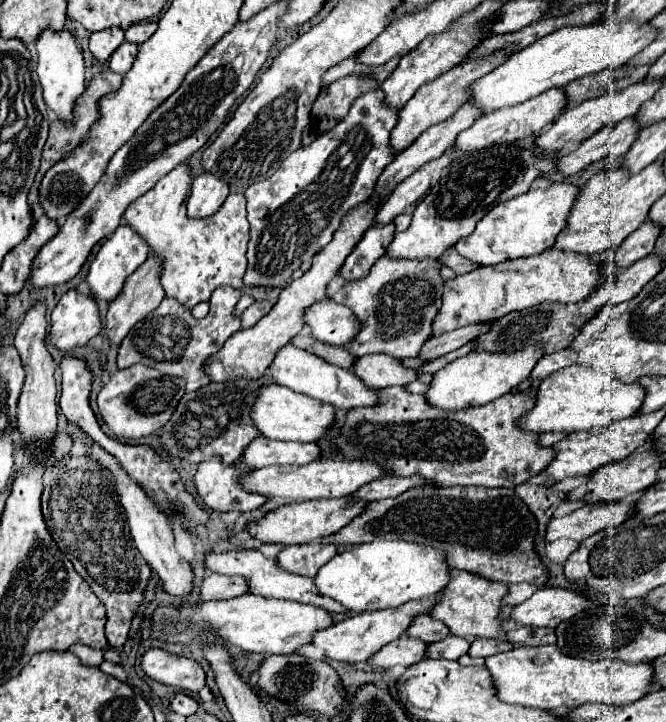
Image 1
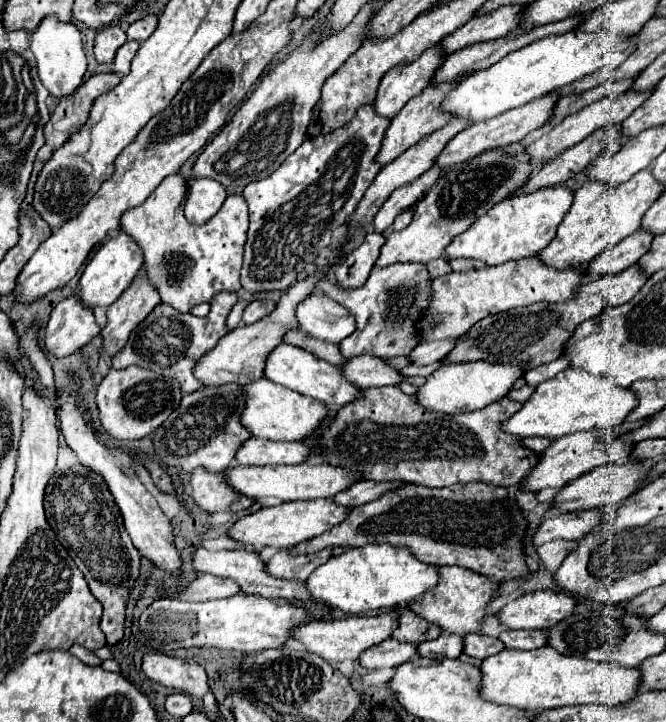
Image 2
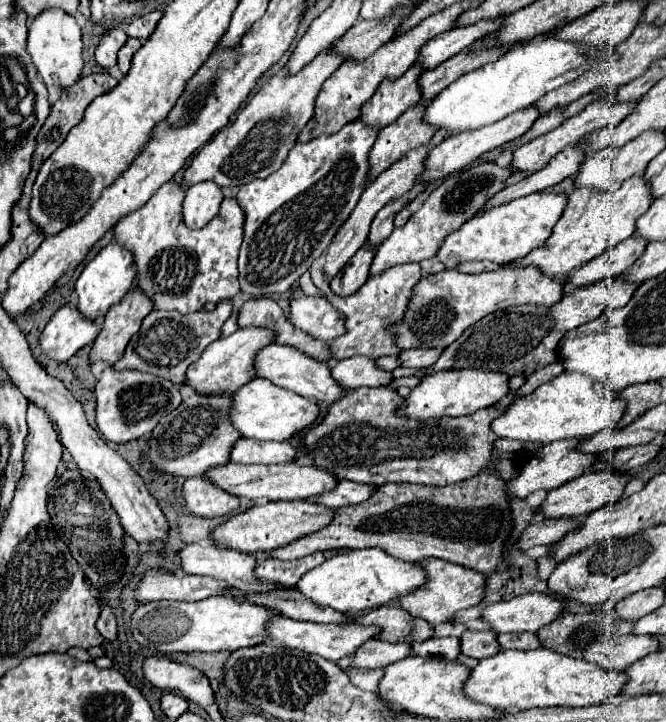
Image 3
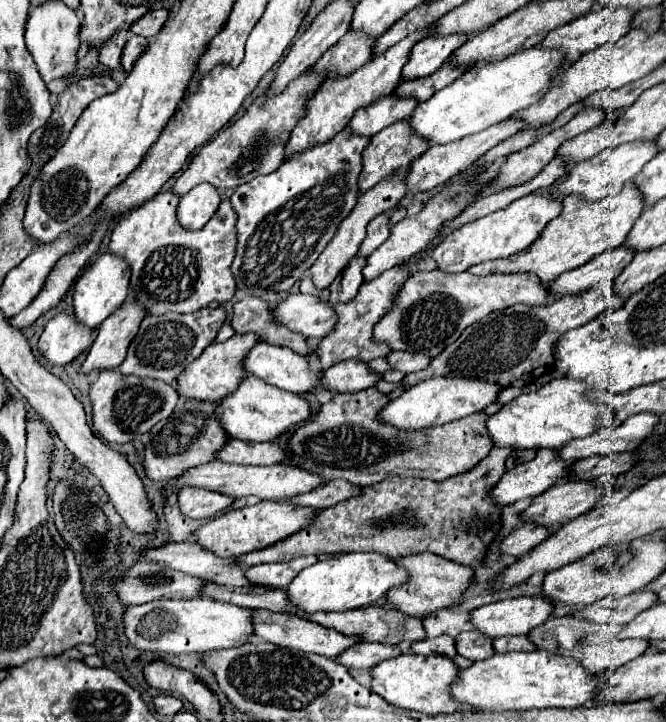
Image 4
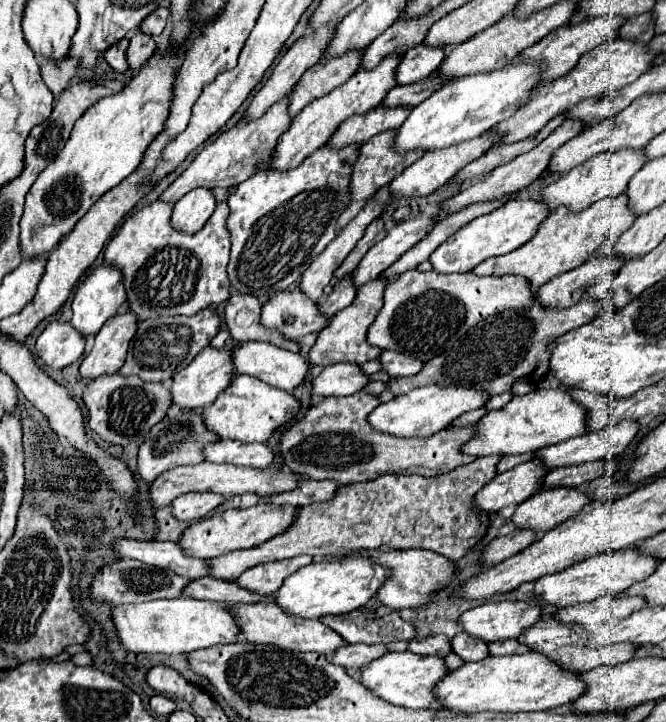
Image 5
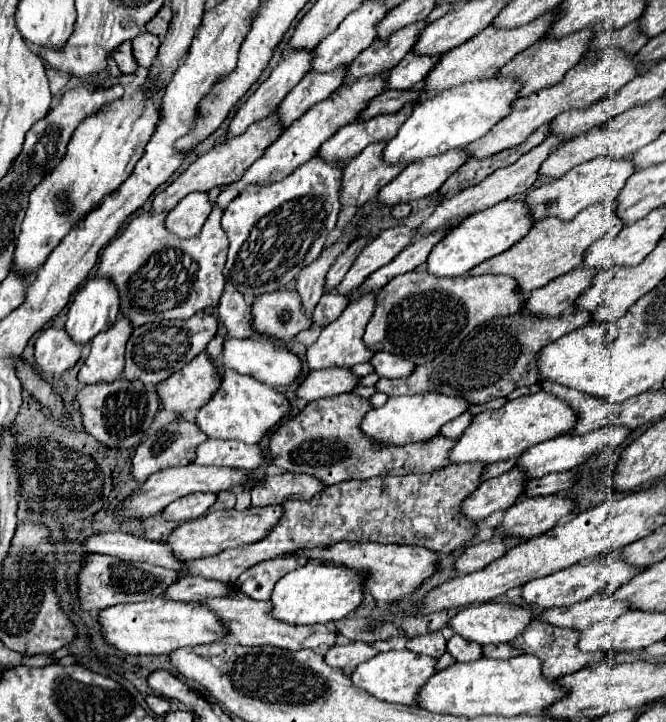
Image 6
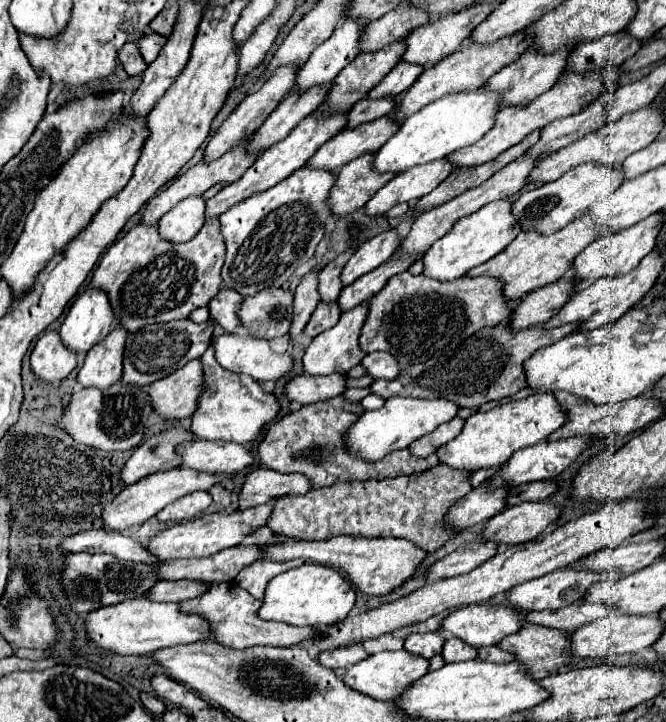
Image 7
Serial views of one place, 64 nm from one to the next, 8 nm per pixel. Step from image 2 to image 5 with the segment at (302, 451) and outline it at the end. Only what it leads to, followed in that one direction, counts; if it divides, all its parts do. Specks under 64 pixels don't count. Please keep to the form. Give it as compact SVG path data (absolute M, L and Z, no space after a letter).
M216 440L204 446L206 462L224 462L246 468L268 468L274 460L274 454L266 444L244 444L236 440Z

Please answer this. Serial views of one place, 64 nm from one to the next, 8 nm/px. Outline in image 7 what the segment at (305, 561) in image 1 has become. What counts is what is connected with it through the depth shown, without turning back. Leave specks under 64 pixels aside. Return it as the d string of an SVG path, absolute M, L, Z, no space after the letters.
M256 560L256 562L252 562L240 570L240 574L236 576L236 584L242 586L244 590L248 590L258 600L262 600L262 592L264 592L270 578L274 578L274 576L278 576L290 568L302 566L302 564L304 564L304 560L288 560L288 562Z

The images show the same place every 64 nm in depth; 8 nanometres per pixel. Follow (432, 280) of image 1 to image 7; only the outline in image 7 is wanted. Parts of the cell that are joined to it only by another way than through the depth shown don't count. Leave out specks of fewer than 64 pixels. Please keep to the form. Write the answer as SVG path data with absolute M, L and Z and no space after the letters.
M360 304L354 310L344 312L334 328L322 332L322 336L316 336L312 340L312 344L306 348L306 354L302 358L304 372L308 376L326 376L332 372L346 374L352 366L360 364L360 360L366 356L358 346L358 336L360 336L360 328L364 324L364 318L366 318L366 310L368 310L368 304Z

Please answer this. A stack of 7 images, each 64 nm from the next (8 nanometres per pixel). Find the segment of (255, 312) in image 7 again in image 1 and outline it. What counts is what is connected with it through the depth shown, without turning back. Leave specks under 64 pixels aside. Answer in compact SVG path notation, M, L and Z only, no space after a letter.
M324 298L306 308L304 322L316 340L332 346L348 344L348 340L360 330L360 320L356 320L352 310L332 298Z

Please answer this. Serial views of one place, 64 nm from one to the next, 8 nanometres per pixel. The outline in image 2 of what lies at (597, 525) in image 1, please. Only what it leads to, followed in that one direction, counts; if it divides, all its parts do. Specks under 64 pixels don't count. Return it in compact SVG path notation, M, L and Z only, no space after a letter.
M582 510L548 518L536 528L532 544L540 546L552 540L580 540L590 528L596 528L596 520L600 520L600 510Z

